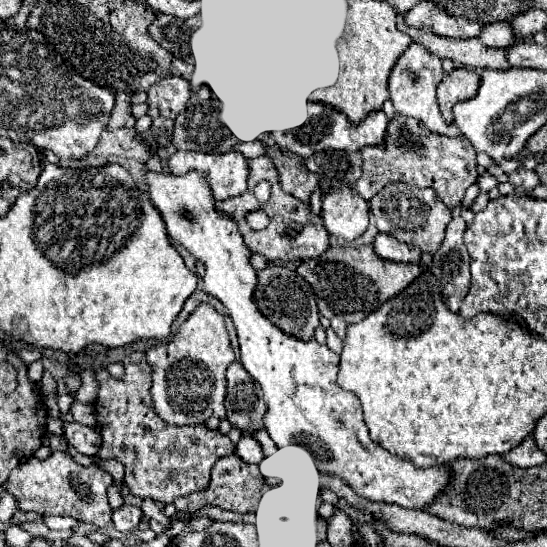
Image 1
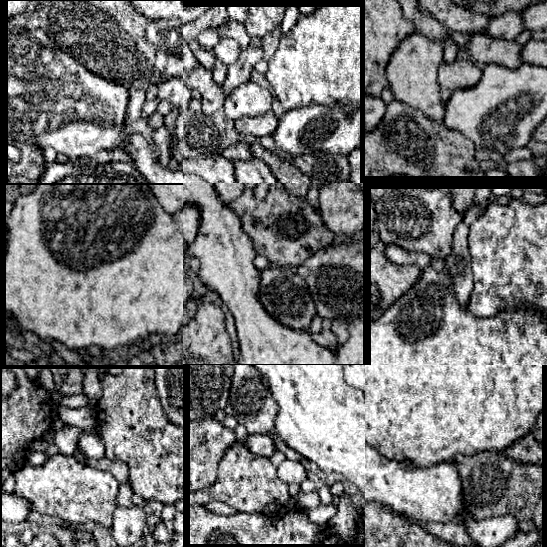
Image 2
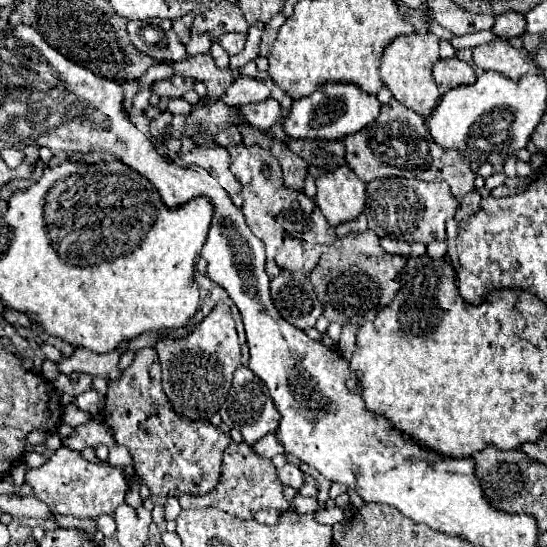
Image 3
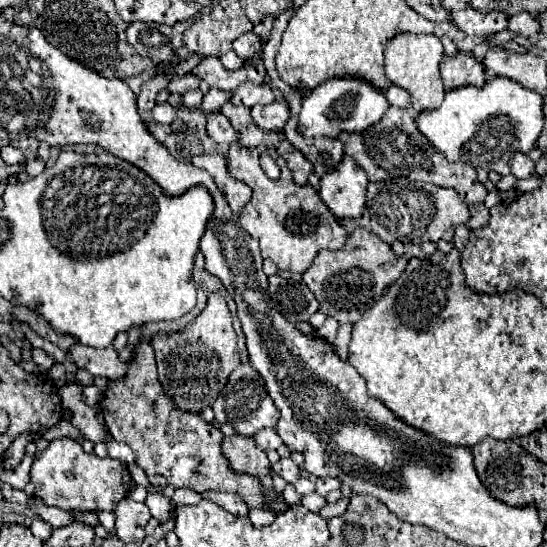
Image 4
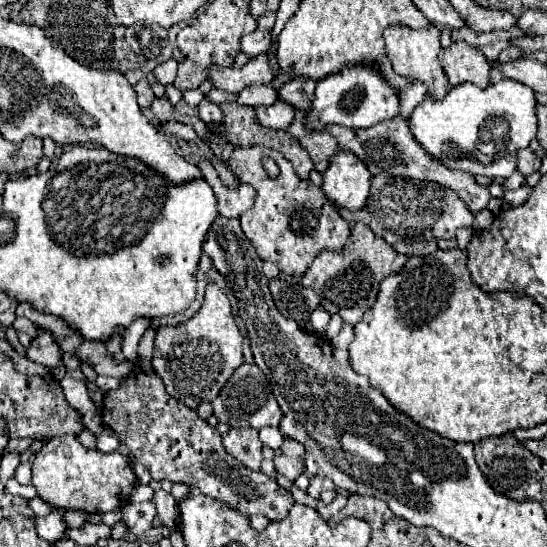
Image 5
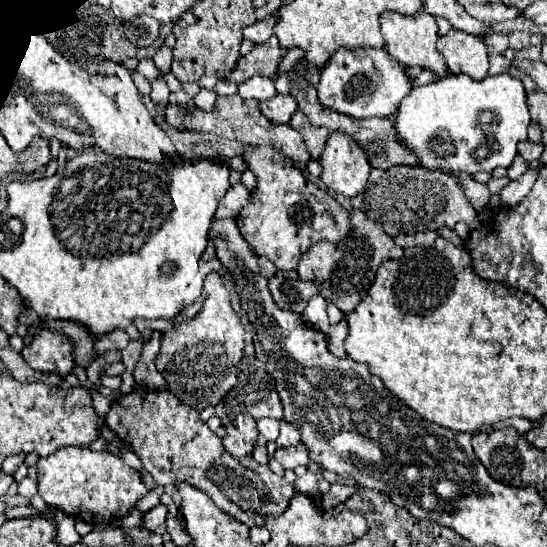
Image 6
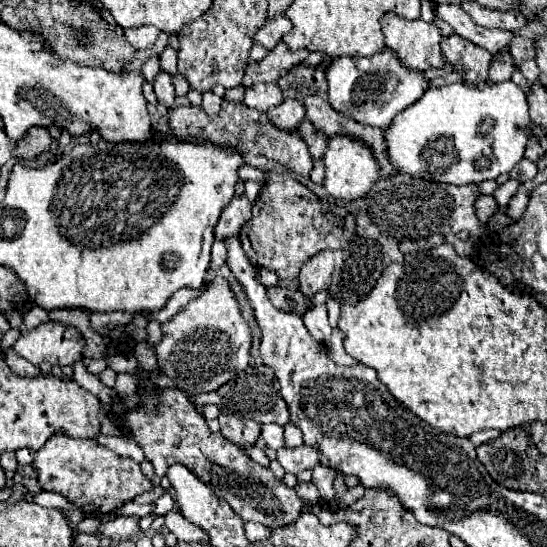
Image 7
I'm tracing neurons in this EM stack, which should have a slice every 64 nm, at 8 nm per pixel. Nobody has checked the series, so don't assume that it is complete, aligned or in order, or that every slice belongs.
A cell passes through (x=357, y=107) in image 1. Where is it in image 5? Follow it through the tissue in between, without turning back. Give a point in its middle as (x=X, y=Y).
(x=341, y=23)

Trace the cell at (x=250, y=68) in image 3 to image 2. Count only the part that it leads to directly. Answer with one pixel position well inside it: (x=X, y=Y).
(x=88, y=13)

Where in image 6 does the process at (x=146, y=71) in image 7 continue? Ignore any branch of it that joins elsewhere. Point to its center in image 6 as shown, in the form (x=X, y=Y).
(x=146, y=67)

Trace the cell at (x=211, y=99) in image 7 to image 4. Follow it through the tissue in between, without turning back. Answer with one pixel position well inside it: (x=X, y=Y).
(x=218, y=127)

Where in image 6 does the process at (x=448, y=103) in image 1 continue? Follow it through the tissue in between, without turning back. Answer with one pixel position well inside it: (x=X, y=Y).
(x=467, y=56)

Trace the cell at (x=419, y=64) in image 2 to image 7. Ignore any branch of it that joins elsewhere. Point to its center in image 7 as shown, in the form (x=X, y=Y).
(x=418, y=44)

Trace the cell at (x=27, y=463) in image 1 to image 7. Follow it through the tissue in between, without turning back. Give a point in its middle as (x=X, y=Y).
(x=98, y=481)

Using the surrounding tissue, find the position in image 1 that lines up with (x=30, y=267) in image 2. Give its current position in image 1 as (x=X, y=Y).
(x=24, y=265)

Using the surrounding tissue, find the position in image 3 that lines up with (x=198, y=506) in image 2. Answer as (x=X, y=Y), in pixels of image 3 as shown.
(x=196, y=512)

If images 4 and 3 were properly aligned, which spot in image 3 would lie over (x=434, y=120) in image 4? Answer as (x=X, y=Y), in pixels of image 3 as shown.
(x=429, y=117)

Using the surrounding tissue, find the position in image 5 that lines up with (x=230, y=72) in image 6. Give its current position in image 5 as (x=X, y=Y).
(x=233, y=79)

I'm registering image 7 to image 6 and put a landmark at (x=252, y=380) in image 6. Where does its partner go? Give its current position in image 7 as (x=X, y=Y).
(x=255, y=387)

